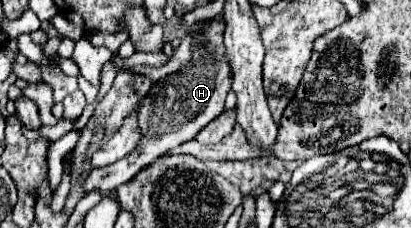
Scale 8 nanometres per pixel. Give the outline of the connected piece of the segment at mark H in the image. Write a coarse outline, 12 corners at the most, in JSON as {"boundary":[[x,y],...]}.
{"boundary":[[214,16],[192,62],[138,104],[140,144],[92,170],[84,196],[106,196],[222,114],[230,64]]}

